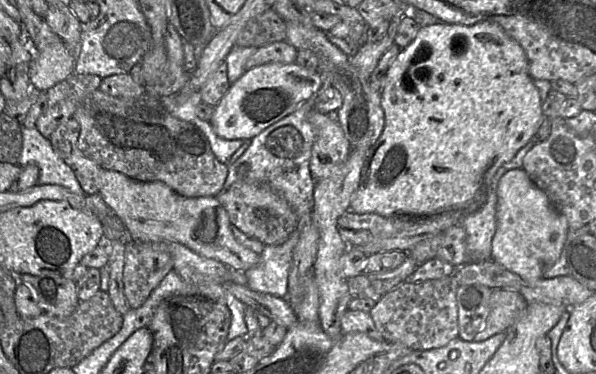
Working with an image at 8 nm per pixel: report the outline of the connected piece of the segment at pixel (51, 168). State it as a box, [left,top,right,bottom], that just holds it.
[17,127,85,194]

